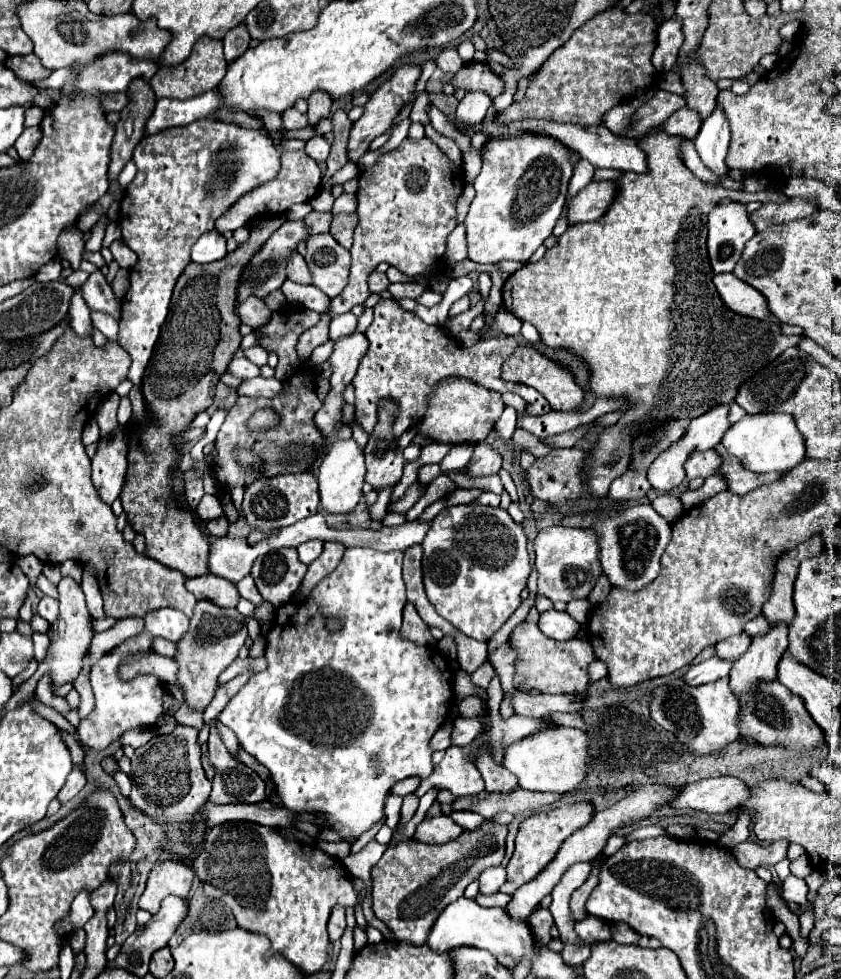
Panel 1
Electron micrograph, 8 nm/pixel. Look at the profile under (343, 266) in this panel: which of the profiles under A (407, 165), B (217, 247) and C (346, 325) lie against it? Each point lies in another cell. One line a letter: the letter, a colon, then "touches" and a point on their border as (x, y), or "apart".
A: touches (348, 275)
B: apart
C: apart

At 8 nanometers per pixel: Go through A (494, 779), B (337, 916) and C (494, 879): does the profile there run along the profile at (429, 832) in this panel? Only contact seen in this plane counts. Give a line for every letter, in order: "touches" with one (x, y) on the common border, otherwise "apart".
A: apart
B: apart
C: apart

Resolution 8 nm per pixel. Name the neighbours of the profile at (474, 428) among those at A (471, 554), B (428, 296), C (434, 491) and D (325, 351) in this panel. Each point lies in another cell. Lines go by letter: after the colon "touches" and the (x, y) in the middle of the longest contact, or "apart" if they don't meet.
A: apart
B: apart
C: apart
D: apart

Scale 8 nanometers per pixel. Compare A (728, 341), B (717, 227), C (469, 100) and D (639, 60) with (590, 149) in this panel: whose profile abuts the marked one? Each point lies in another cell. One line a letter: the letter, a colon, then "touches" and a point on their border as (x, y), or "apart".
A: touches (646, 161)
B: apart
C: touches (474, 126)
D: touches (547, 120)

